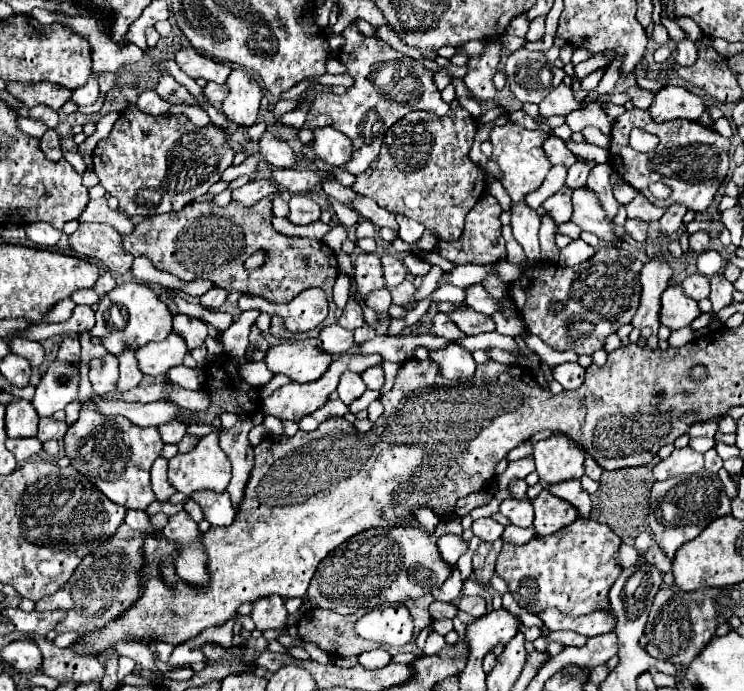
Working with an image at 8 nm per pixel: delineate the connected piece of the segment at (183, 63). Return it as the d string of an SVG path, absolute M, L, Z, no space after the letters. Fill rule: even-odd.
M192 47L188 49L182 49L176 53L176 63L178 67L188 73L192 79L206 79L206 81L214 81L214 83L224 83L226 77L230 75L232 71L232 65L230 63L218 63L218 61L212 61L210 57L204 57L200 55L198 51L194 51Z

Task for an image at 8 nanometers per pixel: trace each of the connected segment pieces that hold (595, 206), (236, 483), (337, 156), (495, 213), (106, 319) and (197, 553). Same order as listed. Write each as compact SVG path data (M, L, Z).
M588 187L576 189L572 193L572 205L574 205L572 221L576 225L580 225L582 231L594 231L594 233L598 231L598 239L602 239L610 245L618 241L610 221L606 219L604 209L592 189L588 189Z
M240 417L236 425L228 431L220 431L220 447L228 455L232 463L232 481L228 485L228 495L234 509L240 507L244 497L244 487L250 479L250 471L254 467L254 449L248 441L248 434L254 427L250 417Z
M322 127L314 131L314 143L310 147L302 147L304 157L308 161L322 159L330 165L348 163L352 157L352 141L334 127Z
M486 193L478 203L476 207L466 215L466 227L464 227L464 233L458 241L454 243L446 243L446 241L440 241L438 247L438 255L442 255L444 259L452 261L454 265L466 265L466 263L472 263L472 265L492 265L496 261L502 261L506 259L506 243L504 243L504 237L502 237L502 223L500 223L500 205L498 201Z
M124 283L100 297L96 305L96 325L90 339L100 339L110 355L120 355L124 349L138 349L150 341L164 341L172 333L172 313L168 305L142 283Z
M186 511L176 513L168 519L168 525L164 527L164 537L176 547L176 575L192 585L192 587L206 587L210 581L206 563L206 547L202 543L198 525L188 517Z

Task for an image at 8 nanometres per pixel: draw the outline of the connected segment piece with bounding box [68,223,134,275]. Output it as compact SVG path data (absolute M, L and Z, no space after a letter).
M80 223L80 227L70 235L68 245L80 257L100 259L112 273L124 275L132 269L134 257L122 247L120 233L110 225Z

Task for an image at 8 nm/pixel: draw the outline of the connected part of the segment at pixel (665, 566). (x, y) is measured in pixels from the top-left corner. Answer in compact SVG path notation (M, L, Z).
M656 543L644 553L644 559L646 559L646 563L658 567L662 573L668 573L670 567L672 567L672 561L666 557L666 553Z

